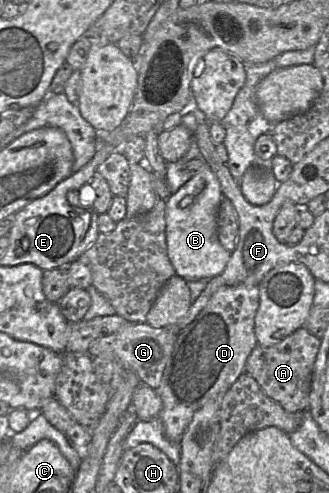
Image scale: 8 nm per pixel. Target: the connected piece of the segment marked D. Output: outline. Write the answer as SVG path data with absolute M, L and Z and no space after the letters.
M222 286L195 319L177 334L161 383L155 390L163 403L158 418L170 441L180 444L194 413L209 401L221 398L245 372L246 360L258 344L254 332L258 307L258 286Z

